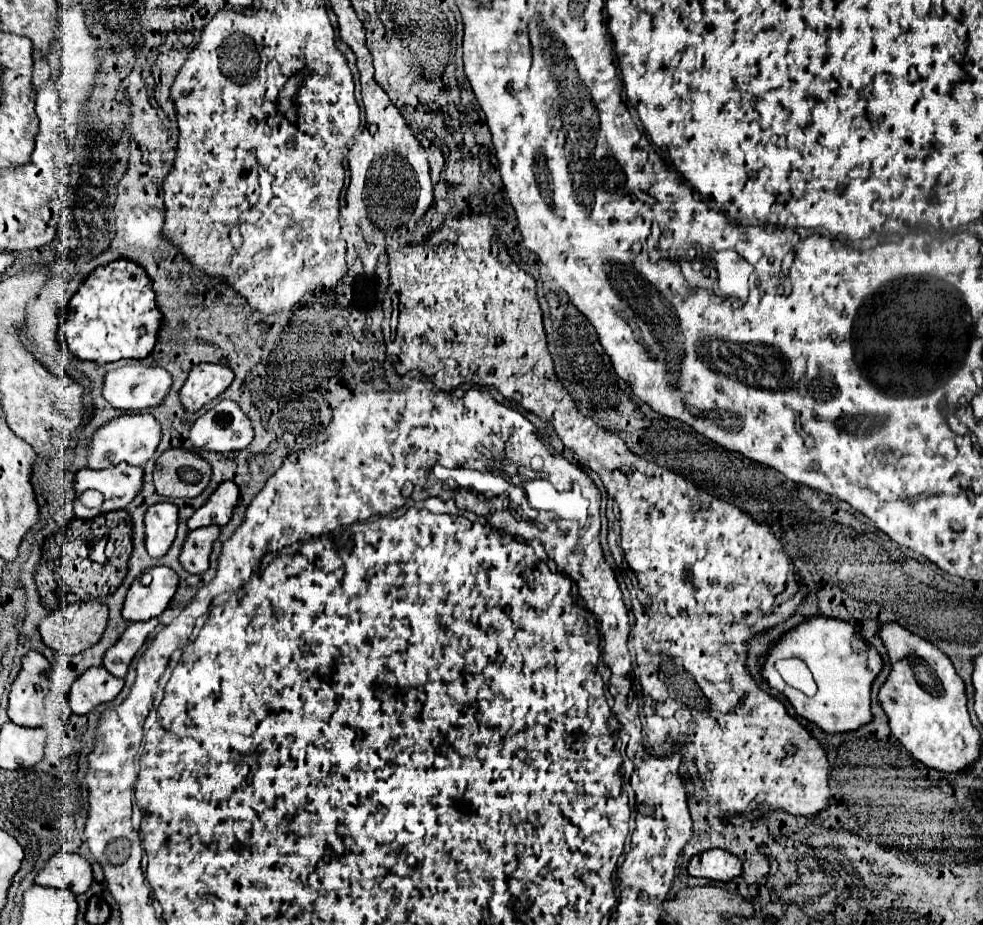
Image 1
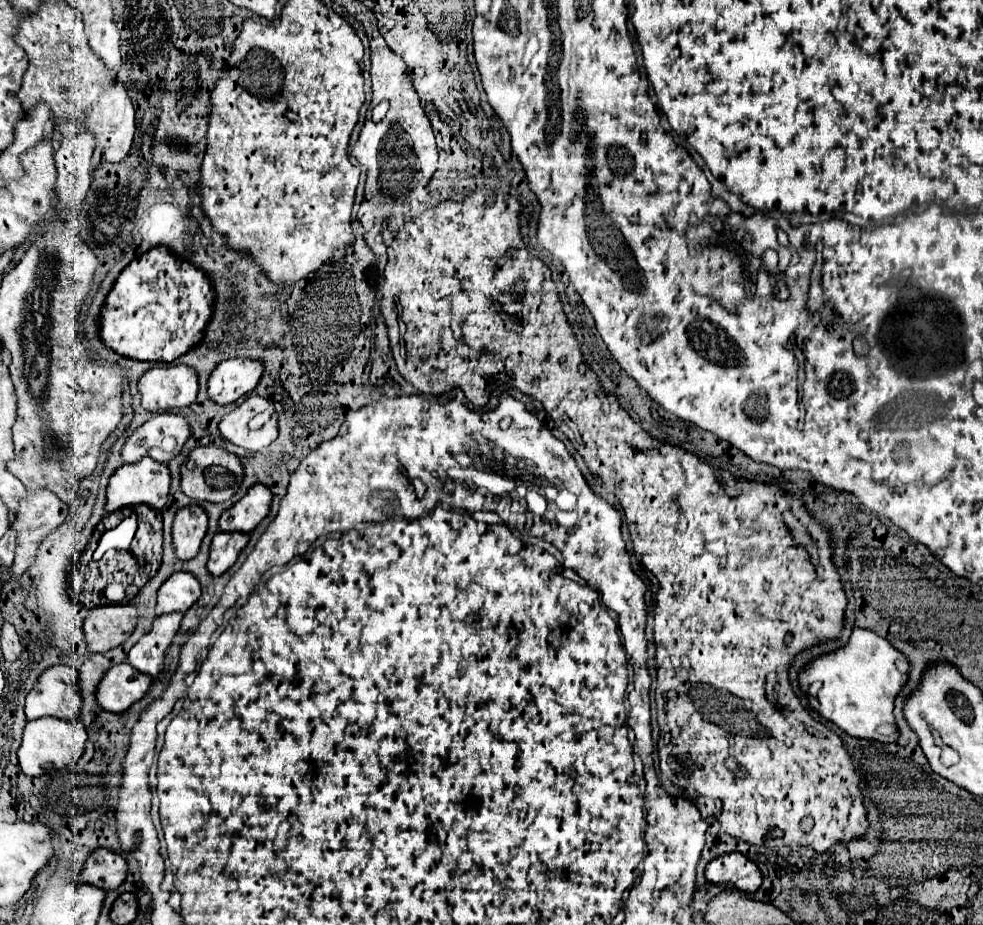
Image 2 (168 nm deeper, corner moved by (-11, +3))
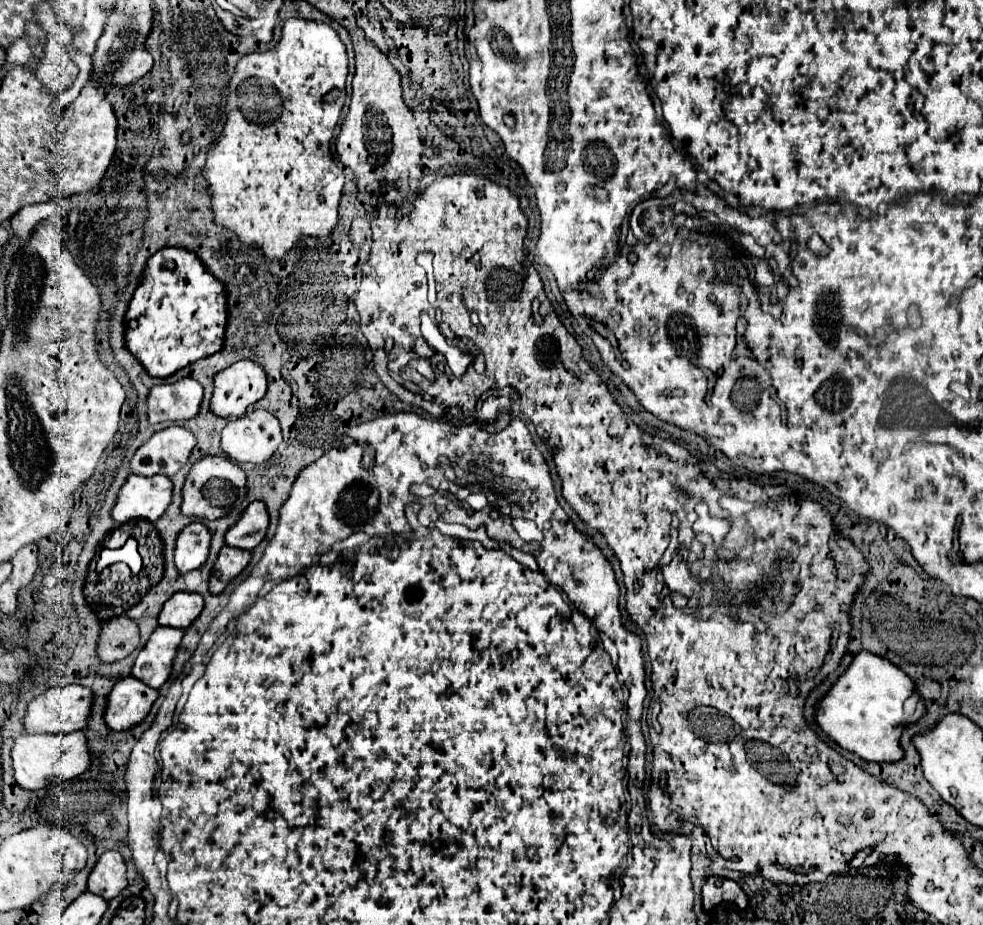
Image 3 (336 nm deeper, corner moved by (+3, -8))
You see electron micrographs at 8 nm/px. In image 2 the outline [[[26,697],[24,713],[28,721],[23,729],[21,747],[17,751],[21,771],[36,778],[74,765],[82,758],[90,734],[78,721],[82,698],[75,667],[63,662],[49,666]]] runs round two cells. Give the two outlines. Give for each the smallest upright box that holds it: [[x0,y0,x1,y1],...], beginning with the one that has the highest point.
[[24,662,82,721],[17,717,90,778]]

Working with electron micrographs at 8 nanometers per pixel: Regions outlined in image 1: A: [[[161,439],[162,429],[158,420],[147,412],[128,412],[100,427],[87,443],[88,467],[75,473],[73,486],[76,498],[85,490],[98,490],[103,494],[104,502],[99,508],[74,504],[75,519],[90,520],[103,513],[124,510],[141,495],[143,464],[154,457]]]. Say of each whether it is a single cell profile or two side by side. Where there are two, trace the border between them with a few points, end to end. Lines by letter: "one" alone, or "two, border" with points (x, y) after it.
A: two, border (88, 467), (105, 468), (122, 461), (142, 467)

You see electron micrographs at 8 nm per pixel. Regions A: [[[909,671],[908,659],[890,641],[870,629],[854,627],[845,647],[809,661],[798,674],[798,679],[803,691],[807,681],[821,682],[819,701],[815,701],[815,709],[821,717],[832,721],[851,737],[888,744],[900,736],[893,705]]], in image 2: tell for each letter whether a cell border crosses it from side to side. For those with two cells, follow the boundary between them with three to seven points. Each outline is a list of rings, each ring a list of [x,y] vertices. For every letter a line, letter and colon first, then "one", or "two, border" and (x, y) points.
A: one

